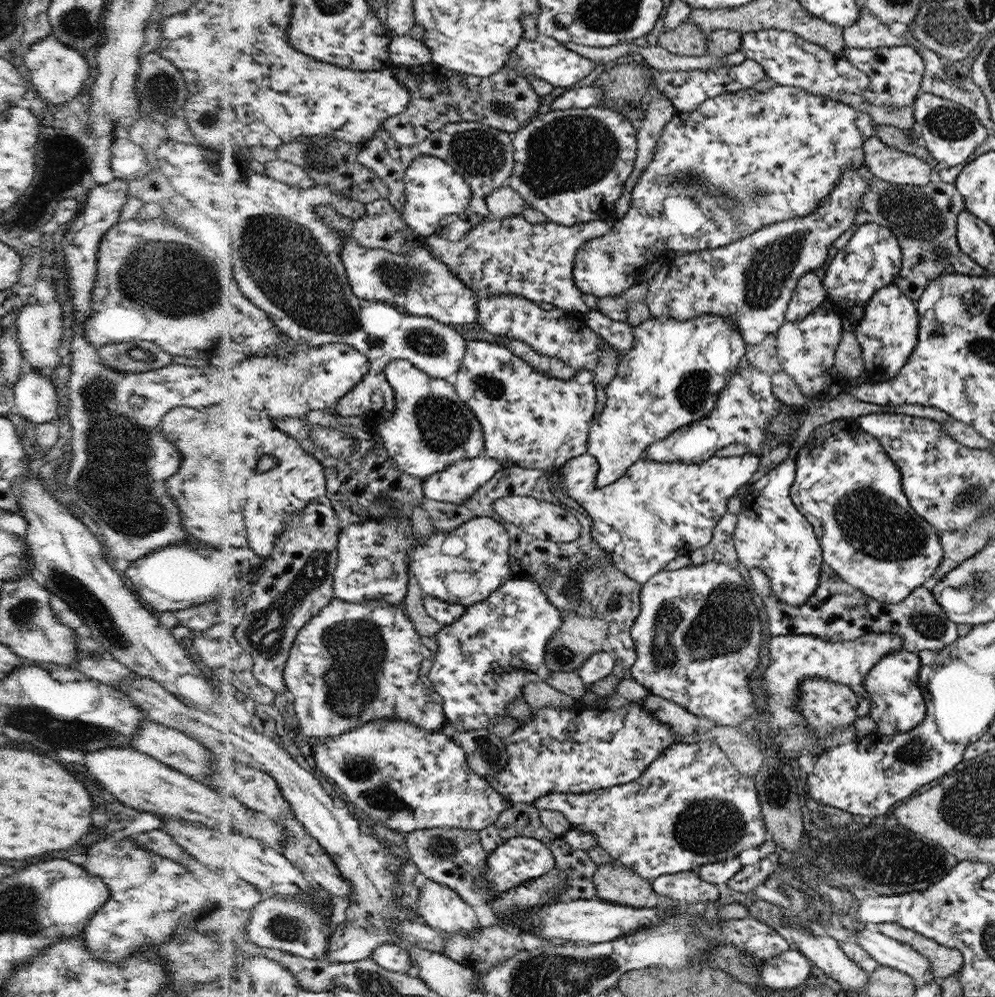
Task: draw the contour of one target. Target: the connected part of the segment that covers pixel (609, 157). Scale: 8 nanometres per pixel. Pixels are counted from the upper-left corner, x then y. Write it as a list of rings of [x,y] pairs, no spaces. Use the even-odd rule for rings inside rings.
[[[602,106],[534,116],[512,134],[516,165],[508,187],[554,224],[576,226],[614,219],[618,198],[637,164],[637,130],[630,121]]]

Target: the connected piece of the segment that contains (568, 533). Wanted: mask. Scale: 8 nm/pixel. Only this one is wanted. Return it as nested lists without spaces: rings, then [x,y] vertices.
[[[507,496],[494,502],[493,509],[502,516],[505,522],[510,522],[520,532],[526,532],[538,539],[548,539],[554,542],[572,542],[579,537],[581,524],[578,518],[568,510],[551,502],[528,496]]]

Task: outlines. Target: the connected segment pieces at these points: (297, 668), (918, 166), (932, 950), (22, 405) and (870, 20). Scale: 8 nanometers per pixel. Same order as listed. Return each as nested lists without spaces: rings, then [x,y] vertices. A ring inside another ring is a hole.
[[[336,597],[301,630],[286,667],[286,685],[305,736],[317,743],[374,720],[402,720],[429,731],[442,731],[449,722],[445,698],[437,692],[430,678],[437,654],[422,640],[417,624],[402,606],[390,604],[387,600],[355,603]]]
[[[875,134],[865,140],[864,149],[874,178],[894,185],[924,186],[930,182],[930,166],[924,159],[889,147]]]
[[[890,922],[881,923],[875,930],[894,940],[909,944],[922,953],[930,961],[931,971],[936,979],[944,981],[947,976],[958,973],[963,968],[964,955],[960,950],[944,946],[917,931]]]
[[[30,368],[20,375],[14,386],[14,412],[34,425],[57,418],[58,396],[50,375]]]
[[[864,7],[852,26],[844,27],[845,45],[848,48],[882,48],[904,45],[879,18]]]

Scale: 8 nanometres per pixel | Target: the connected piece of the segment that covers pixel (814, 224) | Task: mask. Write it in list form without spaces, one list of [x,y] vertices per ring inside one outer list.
[[[862,164],[858,170],[844,172],[842,178],[838,180],[838,185],[834,185],[833,193],[822,202],[822,206],[818,206],[818,210],[812,211],[809,215],[766,226],[757,233],[750,234],[741,241],[721,246],[720,249],[678,254],[674,258],[665,260],[660,264],[659,271],[648,280],[648,292],[646,297],[642,298],[648,305],[651,318],[668,316],[682,322],[702,314],[723,316],[736,323],[737,329],[741,331],[742,340],[750,345],[762,342],[771,334],[776,334],[787,320],[786,314],[789,311],[789,303],[793,301],[797,282],[805,274],[824,266],[824,262],[828,260],[828,248],[834,245],[842,234],[853,231],[857,214],[861,209],[862,198],[865,197],[868,186],[873,180],[870,175],[866,175],[866,167]]]

